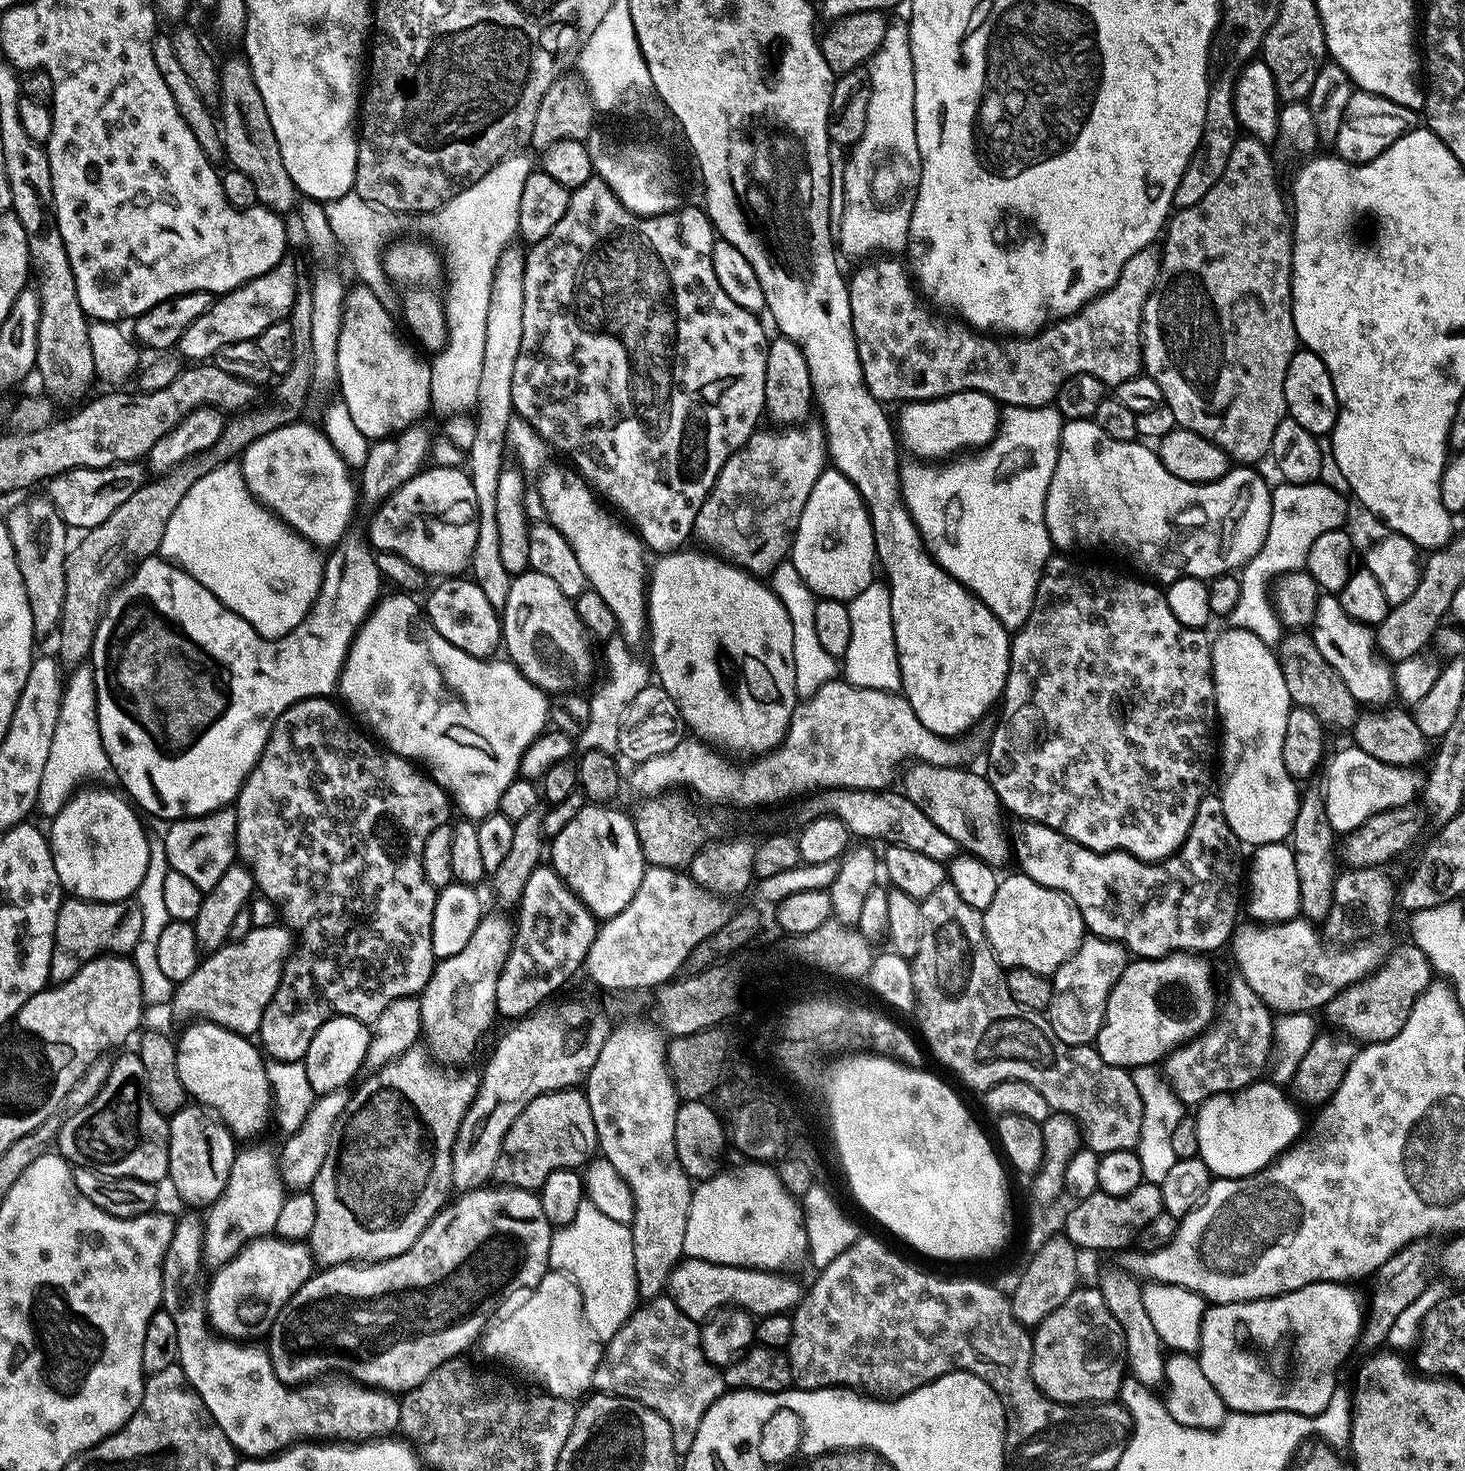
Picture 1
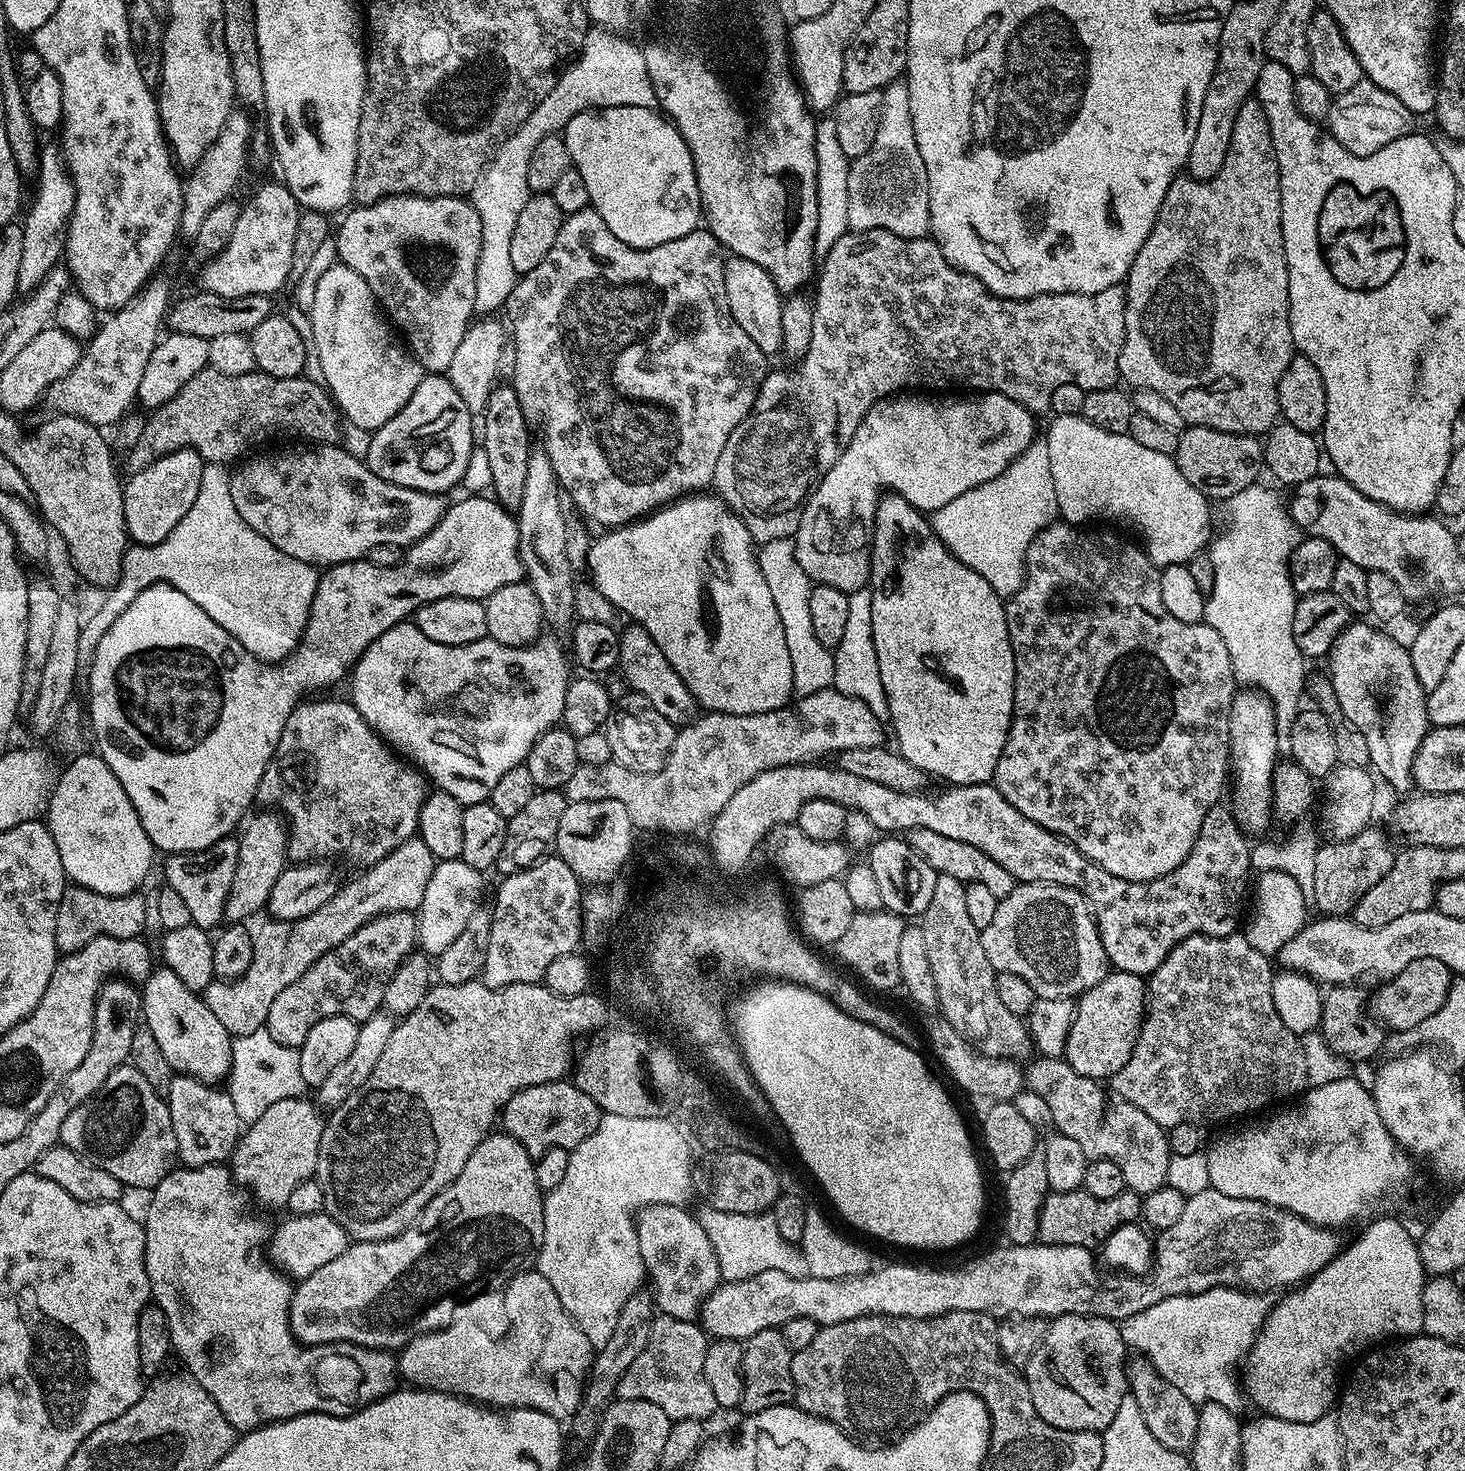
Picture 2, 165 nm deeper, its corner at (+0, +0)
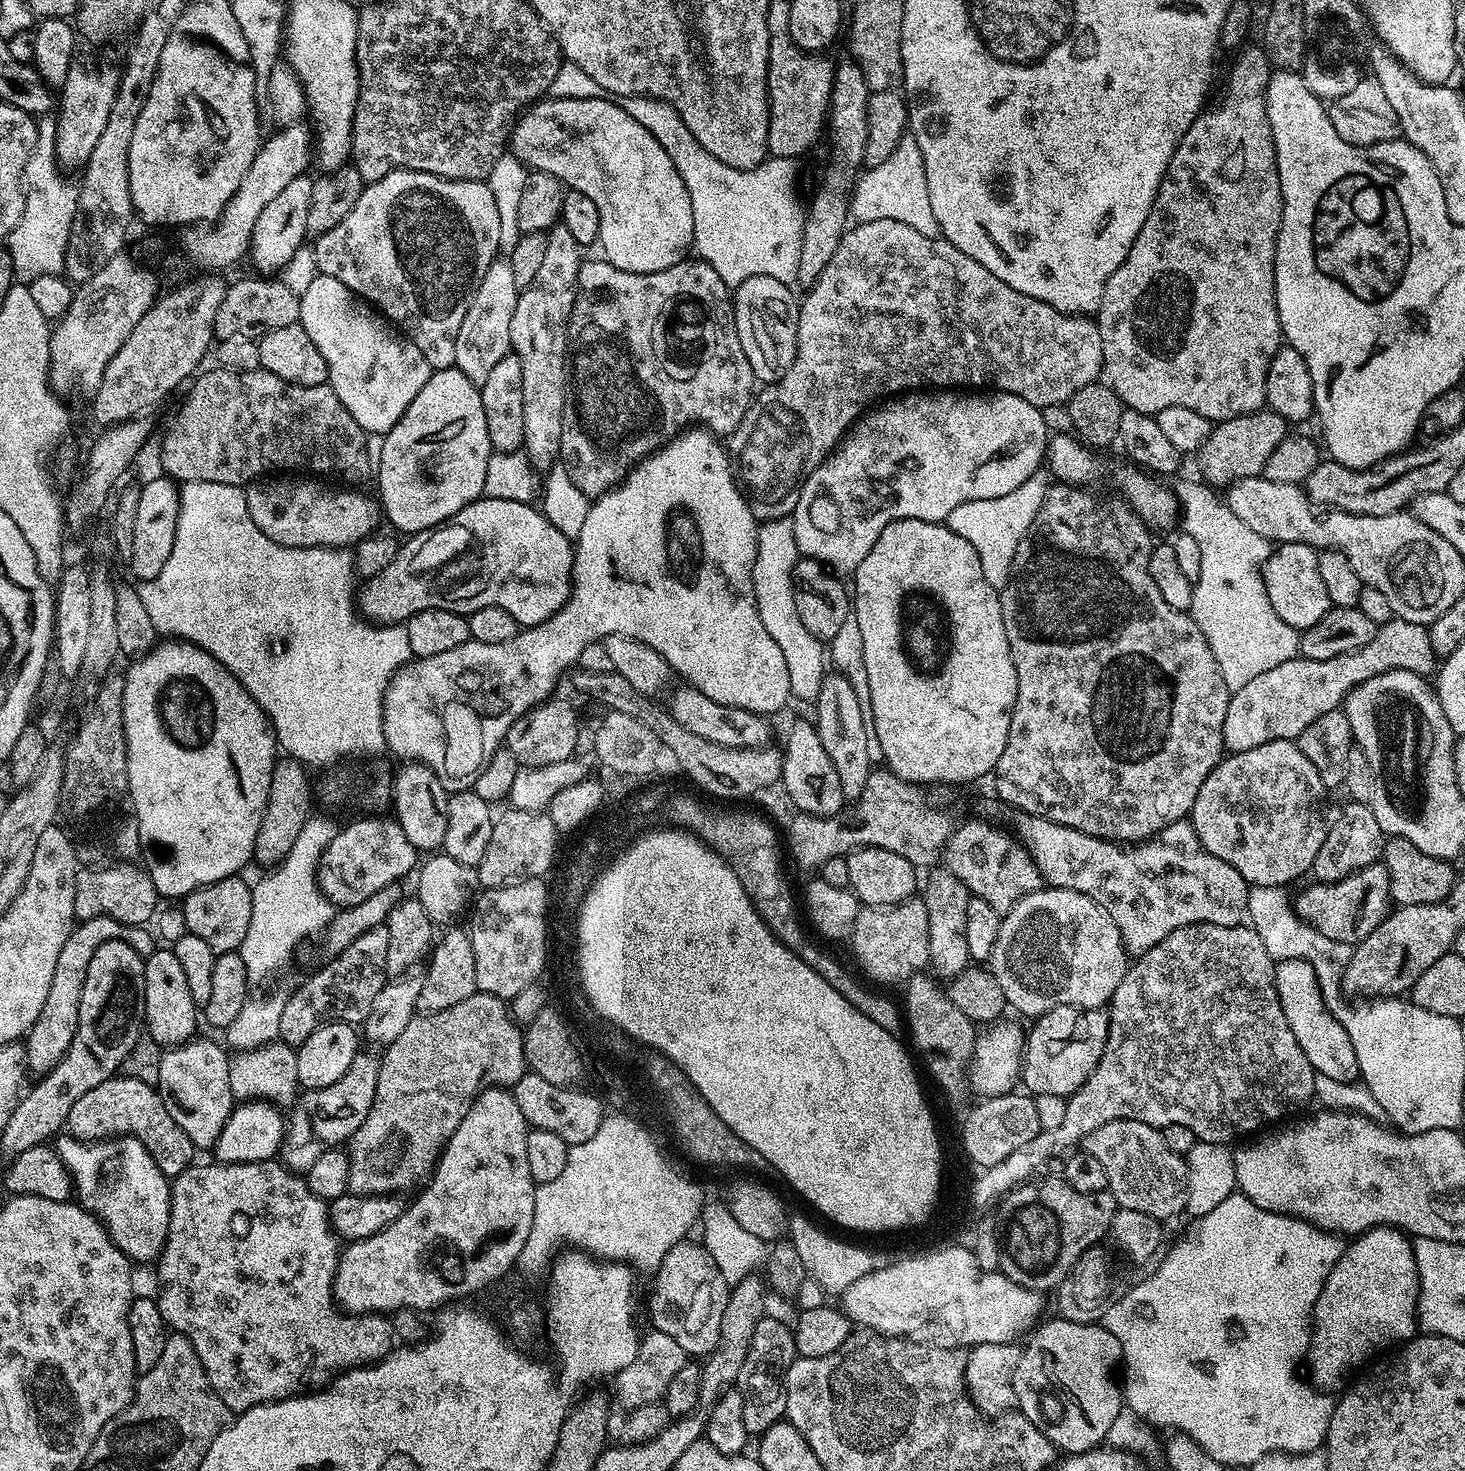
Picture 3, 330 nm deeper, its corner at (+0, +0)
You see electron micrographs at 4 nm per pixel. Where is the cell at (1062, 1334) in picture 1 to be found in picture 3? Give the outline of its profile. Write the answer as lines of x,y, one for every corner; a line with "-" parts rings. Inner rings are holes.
1053,1318
1043,1324
1027,1337
1028,1345
1023,1345
1012,1375
1018,1411
1034,1422
1061,1453
1099,1448
1107,1441
1110,1426
1122,1411
1118,1338
1100,1322
1083,1324

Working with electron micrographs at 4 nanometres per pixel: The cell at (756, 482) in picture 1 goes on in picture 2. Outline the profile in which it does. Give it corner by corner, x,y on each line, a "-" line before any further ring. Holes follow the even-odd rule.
851,230
844,233
842,238
838,238
838,242
834,242
834,246
830,251
823,253
822,263
818,268
818,279
815,281
814,289
816,288
816,296
814,295
814,303
812,306
812,313
814,314
814,334
810,337
810,350
806,350
804,359
799,361
789,372
772,372
769,371
765,375
760,393
756,395
756,405
752,408
750,415
744,419
742,423
734,430
734,434
730,434
730,438
726,438
726,446
722,446
722,454
718,454
718,466
714,466
714,478
712,484
714,485
715,495
719,496
729,508
733,509
737,516
748,525
753,541
757,545
762,545
774,540
776,538
786,538
787,536
795,537
800,519
804,513
804,505
812,491
816,487
820,477
824,476
829,470
830,466
834,466
834,462
838,462
840,455
846,450
846,446
854,438
854,434
858,430
858,426
862,422
862,418
869,412
872,405
878,400
887,400
893,394
903,393
905,390
920,390
925,384
925,389
936,390
932,388
960,388
964,390
975,390
977,393
981,392
1001,392
1006,394
1006,398
1014,398
1014,402
1018,402
1022,407
1033,414
1039,412
1048,412
1052,407
1052,395
1054,390
1058,390
1058,386
1066,386
1073,384
1074,386
1082,386
1085,393
1093,392
1094,390
1106,390
1107,388
1117,387
1120,380
1120,371
1118,370
1118,360
1122,354
1122,346
1124,345
1124,335
1126,334
1126,302
1124,301
1125,289
1117,286
1115,288
1107,288
1106,290
1098,290
1093,296
1085,292
1063,292
1062,294
1054,294
1053,296
1033,296
1031,300
1007,300
1001,296
993,296
989,288
982,282
978,282
978,278
974,278
965,272
959,272
954,265
952,265
946,257
942,254
942,250
937,246
935,240
925,238
923,240
907,240
898,234
890,234
886,230
866,230
865,232
853,232

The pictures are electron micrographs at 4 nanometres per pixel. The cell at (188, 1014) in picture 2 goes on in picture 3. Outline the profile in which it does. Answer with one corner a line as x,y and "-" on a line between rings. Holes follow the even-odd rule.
160,946
144,961
144,1024
147,1035
162,1046
184,1044
197,1035
198,1005
190,998
190,986
171,947

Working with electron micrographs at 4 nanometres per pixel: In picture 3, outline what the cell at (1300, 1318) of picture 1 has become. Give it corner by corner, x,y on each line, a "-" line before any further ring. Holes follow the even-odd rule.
1377,1226
1355,1237
1345,1247
1338,1262
1330,1270
1322,1286
1322,1294
1318,1294
1316,1309
1312,1312
1314,1321
1312,1342
1308,1346
1306,1357
1306,1368
1308,1364
1309,1370
1312,1371
1312,1376
1310,1375
1312,1387
1325,1394
1339,1393
1349,1383
1350,1377
1357,1371
1355,1368
1359,1364
1367,1365
1377,1354
1393,1346
1399,1346
1417,1335
1416,1303
1419,1293
1420,1279
1416,1269
1412,1240
1405,1233
1399,1228

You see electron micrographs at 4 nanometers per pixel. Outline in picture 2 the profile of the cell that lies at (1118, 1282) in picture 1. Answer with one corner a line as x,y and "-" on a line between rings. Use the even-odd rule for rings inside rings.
1129,1359
1126,1364
1128,1390
1134,1402
1138,1402
1142,1422
1146,1422
1146,1430
1150,1430
1150,1434
1154,1434
1154,1438
1158,1438
1162,1446
1175,1452
1187,1453
1198,1434
1200,1414
1197,1405
1192,1404
1190,1398
1186,1398
1182,1390
1178,1390
1178,1386
1166,1382
1166,1378
1162,1378
1162,1374
1156,1372
1156,1367
1149,1360
1132,1359

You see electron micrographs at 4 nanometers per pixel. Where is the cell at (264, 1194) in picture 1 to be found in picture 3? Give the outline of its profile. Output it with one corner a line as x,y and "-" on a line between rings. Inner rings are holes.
361,1050
356,1053
354,1062
338,1082
330,1082
325,1088
309,1088
301,1091
296,1096
294,1103
287,1109
286,1123
284,1126
284,1141
280,1144
279,1159
291,1172
307,1174
314,1161
322,1158
326,1150
340,1148
351,1140
354,1130
366,1122
366,1114
370,1112
370,1106
374,1104
374,1090
378,1090
378,1070
380,1069
380,1056
377,1053

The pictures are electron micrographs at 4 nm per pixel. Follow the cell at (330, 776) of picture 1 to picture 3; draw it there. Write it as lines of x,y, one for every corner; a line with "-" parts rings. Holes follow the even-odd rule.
381,926
354,938
342,954
331,957
325,968
320,968
282,1006
282,1018
278,1018
279,1039
291,1046
298,1046
310,1038
310,1034
323,1024
338,1023
363,1025
366,1014
378,990
386,982
386,945
389,942
387,927

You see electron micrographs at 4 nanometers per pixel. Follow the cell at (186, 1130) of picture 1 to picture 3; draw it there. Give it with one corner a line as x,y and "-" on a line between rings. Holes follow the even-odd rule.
193,1038
184,1044
169,1047
161,1055
155,1087
166,1110
170,1110
170,1118
182,1126
186,1138
190,1138
198,1150
212,1150
234,1107
230,1088
230,1056
223,1043
220,1045
212,1040
200,1039

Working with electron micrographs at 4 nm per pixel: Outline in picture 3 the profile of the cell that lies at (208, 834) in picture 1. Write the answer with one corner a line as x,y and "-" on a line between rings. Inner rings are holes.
240,874
222,878
222,882
202,886
183,897
182,907
188,935
202,938
202,942
206,942
206,946
210,946
210,950
217,954
239,950
246,938
246,930
250,930
250,910
254,907
253,885
247,884
244,878

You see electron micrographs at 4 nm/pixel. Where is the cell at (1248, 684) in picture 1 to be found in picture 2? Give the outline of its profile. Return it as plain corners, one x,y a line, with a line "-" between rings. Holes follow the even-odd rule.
1254,690
1237,693
1228,723
1229,767
1235,788
1232,809
1240,827
1249,833
1258,832
1272,822
1272,780
1280,758
1278,742
1280,735
1271,701

